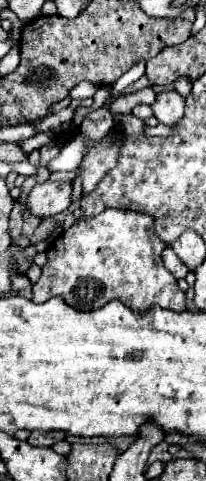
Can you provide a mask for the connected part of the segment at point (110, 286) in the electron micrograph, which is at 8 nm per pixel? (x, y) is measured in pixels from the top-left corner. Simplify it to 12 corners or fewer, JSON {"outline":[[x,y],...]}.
{"outline":[[108,208],[48,246],[32,302],[186,310],[152,216]]}

